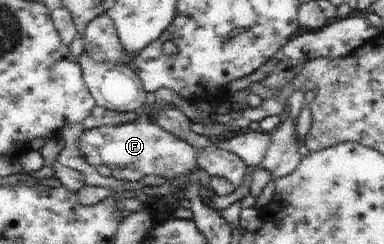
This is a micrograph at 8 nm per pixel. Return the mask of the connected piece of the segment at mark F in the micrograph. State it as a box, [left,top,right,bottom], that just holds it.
[80,120,198,178]

